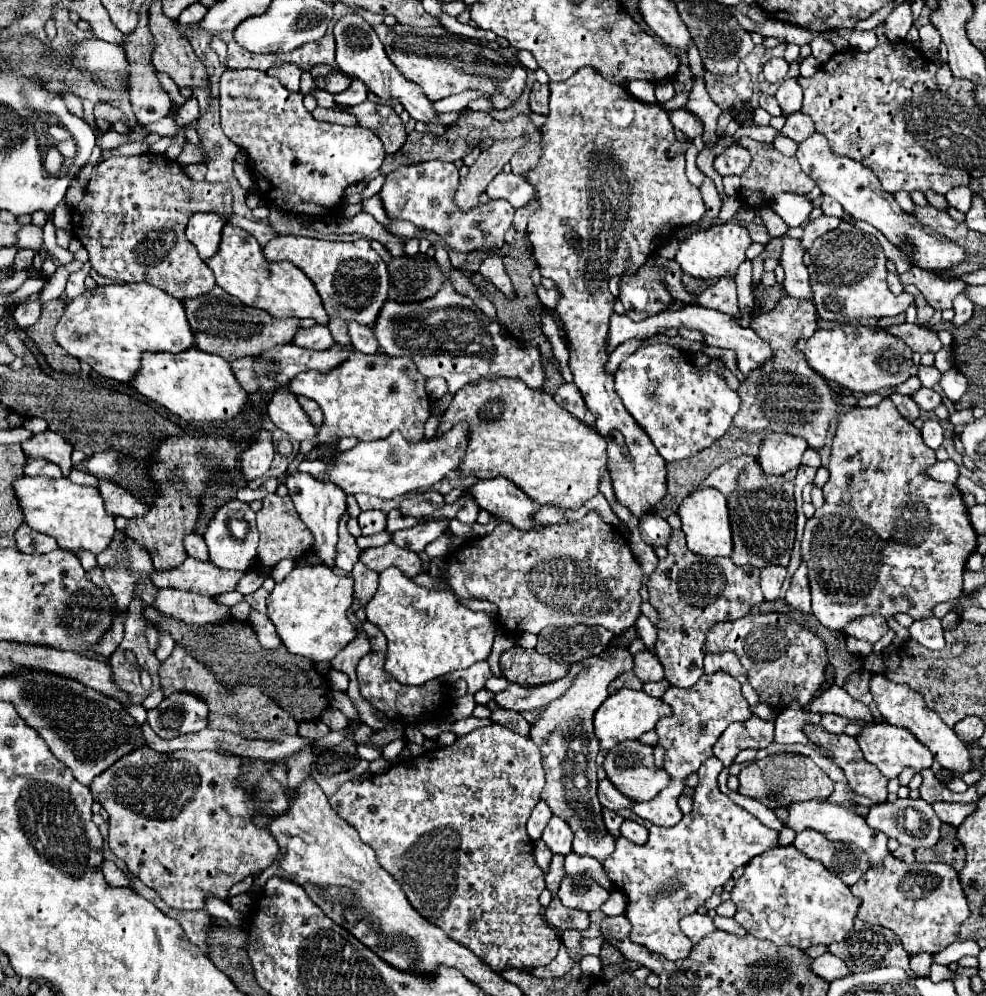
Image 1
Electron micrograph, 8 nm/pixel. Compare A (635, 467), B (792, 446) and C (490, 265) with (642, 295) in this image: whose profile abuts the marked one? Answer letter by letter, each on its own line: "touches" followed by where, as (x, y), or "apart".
A: touches (635, 272)
B: apart
C: apart

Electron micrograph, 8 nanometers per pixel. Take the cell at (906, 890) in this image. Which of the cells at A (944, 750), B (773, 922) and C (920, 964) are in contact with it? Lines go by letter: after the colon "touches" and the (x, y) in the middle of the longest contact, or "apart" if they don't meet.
A: apart
B: touches (858, 898)
C: touches (922, 952)

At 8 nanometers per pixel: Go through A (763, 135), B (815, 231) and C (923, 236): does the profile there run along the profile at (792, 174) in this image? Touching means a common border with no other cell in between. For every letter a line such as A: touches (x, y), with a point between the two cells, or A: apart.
A: touches (759, 140)
B: apart
C: touches (804, 171)

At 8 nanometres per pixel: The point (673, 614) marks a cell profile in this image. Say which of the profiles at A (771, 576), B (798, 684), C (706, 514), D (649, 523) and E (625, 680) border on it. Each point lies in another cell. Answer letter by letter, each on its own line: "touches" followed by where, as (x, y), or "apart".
A: touches (760, 586)
B: touches (719, 622)
C: touches (695, 552)
D: touches (669, 538)
E: apart

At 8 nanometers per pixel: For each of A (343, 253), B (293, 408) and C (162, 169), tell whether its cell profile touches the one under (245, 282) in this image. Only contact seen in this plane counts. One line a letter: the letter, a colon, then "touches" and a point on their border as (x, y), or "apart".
A: touches (305, 275)
B: apart
C: touches (212, 272)

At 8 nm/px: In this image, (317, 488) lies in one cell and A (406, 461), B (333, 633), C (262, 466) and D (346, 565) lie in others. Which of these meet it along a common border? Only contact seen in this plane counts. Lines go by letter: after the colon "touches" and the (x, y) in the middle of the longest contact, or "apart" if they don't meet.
A: touches (323, 481)
B: touches (326, 566)
C: apart
D: touches (337, 538)

